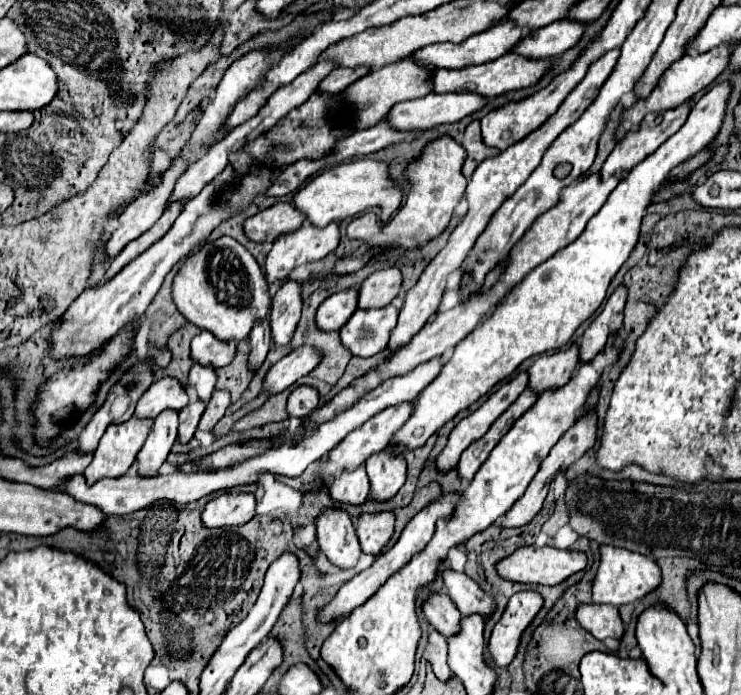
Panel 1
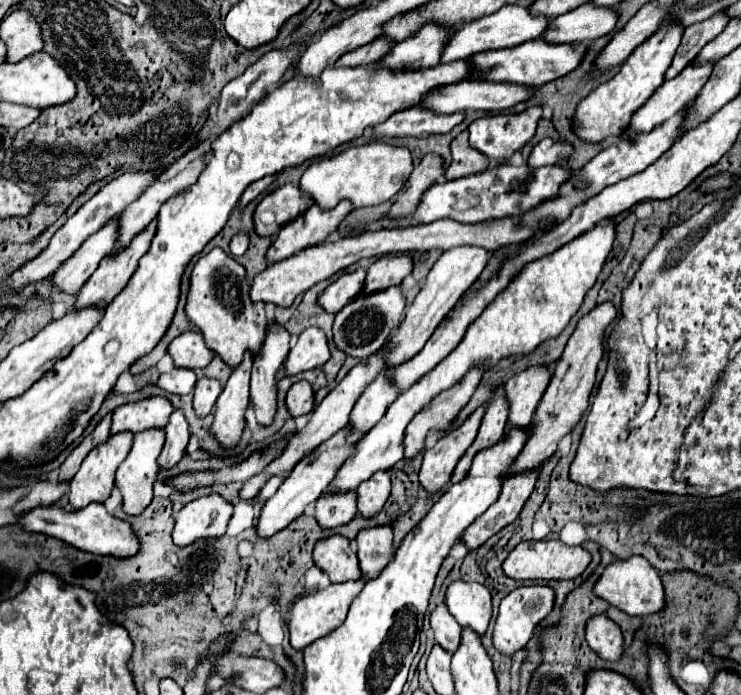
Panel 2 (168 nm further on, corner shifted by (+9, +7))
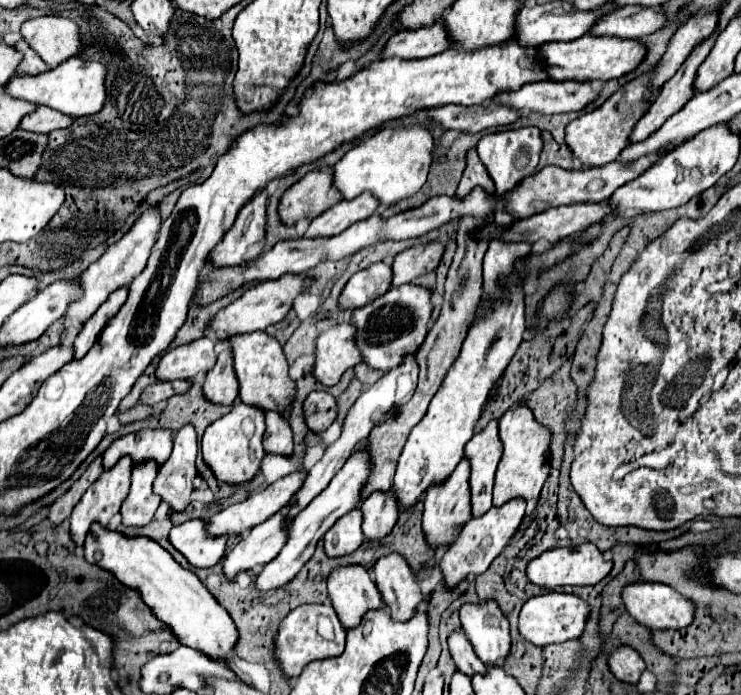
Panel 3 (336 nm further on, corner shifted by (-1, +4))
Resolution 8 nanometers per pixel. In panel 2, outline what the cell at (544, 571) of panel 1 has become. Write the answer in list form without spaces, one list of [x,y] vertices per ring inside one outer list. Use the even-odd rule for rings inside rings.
[[[523,541],[515,547],[503,563],[503,571],[507,577],[515,581],[549,581],[549,579],[575,579],[579,577],[587,565],[591,563],[591,553],[583,547],[563,545],[561,541]]]

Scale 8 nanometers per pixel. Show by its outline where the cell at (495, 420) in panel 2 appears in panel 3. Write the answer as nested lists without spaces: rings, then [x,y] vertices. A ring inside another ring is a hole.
[[[491,420],[483,432],[477,432],[465,446],[465,456],[471,460],[471,504],[473,516],[485,514],[491,504],[491,490],[497,464],[503,454],[503,442],[499,438],[499,424]]]

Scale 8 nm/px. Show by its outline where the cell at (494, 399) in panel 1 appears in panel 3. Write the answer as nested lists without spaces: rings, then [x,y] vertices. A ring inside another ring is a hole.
[[[463,458],[459,466],[435,486],[429,486],[425,492],[425,508],[423,508],[423,530],[431,548],[449,546],[455,540],[455,534],[463,528],[467,518],[471,518],[471,490],[469,490],[469,460]]]

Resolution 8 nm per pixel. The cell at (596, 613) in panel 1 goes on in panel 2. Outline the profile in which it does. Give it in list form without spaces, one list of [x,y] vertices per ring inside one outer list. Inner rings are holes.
[[[607,615],[589,619],[587,623],[587,643],[605,661],[619,661],[623,655],[623,635],[617,623]]]

